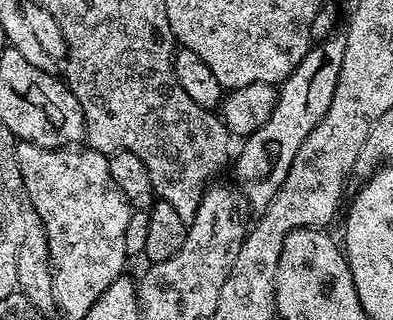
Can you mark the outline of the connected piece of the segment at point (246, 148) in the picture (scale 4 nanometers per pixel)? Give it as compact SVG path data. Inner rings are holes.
M335 31L316 40L310 51L297 63L297 67L278 86L275 106L269 119L257 131L253 131L238 146L235 161L234 184L241 190L241 197L255 208L262 211L277 195L281 183L285 183L285 175L289 175L289 167L293 167L293 159L297 151L301 151L301 143L321 123L325 111L329 111L329 103L333 101L333 91L337 89L337 75L341 75L341 59L345 59L346 36Z

